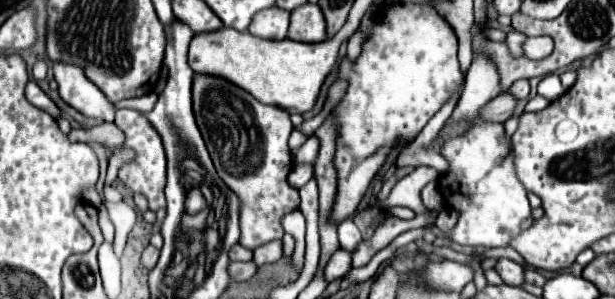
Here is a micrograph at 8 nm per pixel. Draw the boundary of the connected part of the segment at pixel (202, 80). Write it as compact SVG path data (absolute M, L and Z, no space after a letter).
M195 73L193 77L193 113L205 139L219 177L241 197L241 239L247 249L283 237L281 217L299 207L299 193L287 183L291 171L289 135L293 123L281 107L263 105L251 93L235 83Z

